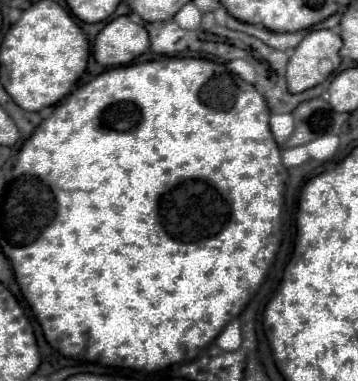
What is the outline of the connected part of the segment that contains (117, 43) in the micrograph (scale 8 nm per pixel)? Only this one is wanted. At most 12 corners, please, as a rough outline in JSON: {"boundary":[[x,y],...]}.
{"boundary":[[118,16],[98,32],[100,66],[124,66],[148,46],[146,28]]}

